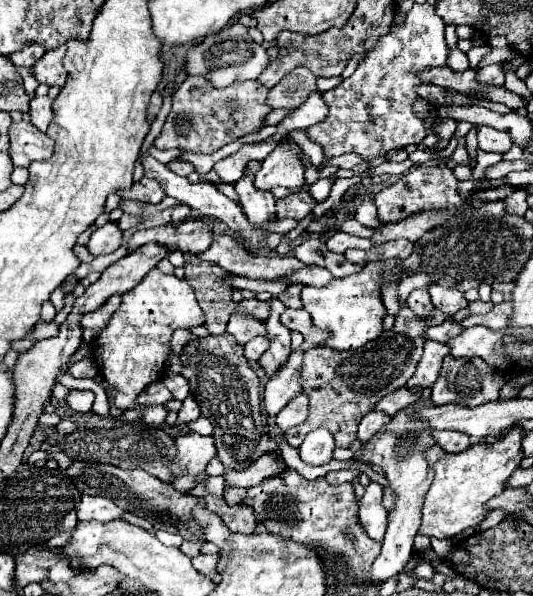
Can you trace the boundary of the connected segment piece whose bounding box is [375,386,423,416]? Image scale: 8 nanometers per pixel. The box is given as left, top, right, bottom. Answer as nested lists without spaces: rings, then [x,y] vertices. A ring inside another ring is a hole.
[[[401,386],[401,388],[397,388],[397,392],[391,392],[389,396],[385,396],[375,406],[375,410],[381,410],[381,412],[385,412],[389,416],[395,416],[397,410],[403,410],[403,408],[409,408],[409,406],[417,404],[417,400],[421,398],[421,392],[423,392],[423,388]]]

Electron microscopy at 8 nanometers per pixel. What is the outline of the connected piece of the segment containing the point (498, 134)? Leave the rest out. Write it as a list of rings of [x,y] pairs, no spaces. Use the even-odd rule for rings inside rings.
[[[479,126],[477,128],[477,142],[479,142],[481,150],[501,152],[501,154],[505,154],[513,146],[513,140],[511,140],[507,130],[495,130],[491,126]]]

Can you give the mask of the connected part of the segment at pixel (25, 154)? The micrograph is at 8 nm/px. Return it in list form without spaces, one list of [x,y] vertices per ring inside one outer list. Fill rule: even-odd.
[[[31,122],[11,124],[9,136],[11,136],[9,154],[15,166],[27,168],[31,162],[49,160],[49,156],[53,156],[55,142],[47,134],[39,132]]]

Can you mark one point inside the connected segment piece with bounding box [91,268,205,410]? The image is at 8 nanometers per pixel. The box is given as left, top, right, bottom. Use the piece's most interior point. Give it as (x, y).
(130, 353)

